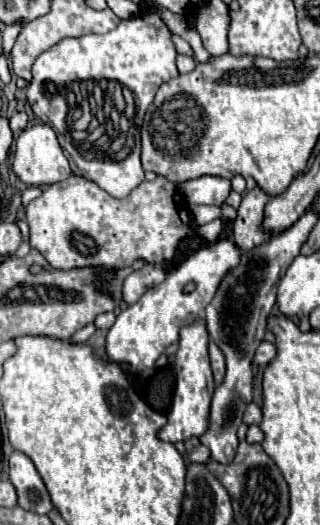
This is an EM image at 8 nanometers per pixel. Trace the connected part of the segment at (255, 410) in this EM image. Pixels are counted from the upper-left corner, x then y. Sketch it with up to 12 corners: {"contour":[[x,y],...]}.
{"contour":[[250,403],[244,413],[246,425],[258,425],[262,419],[260,405]]}

